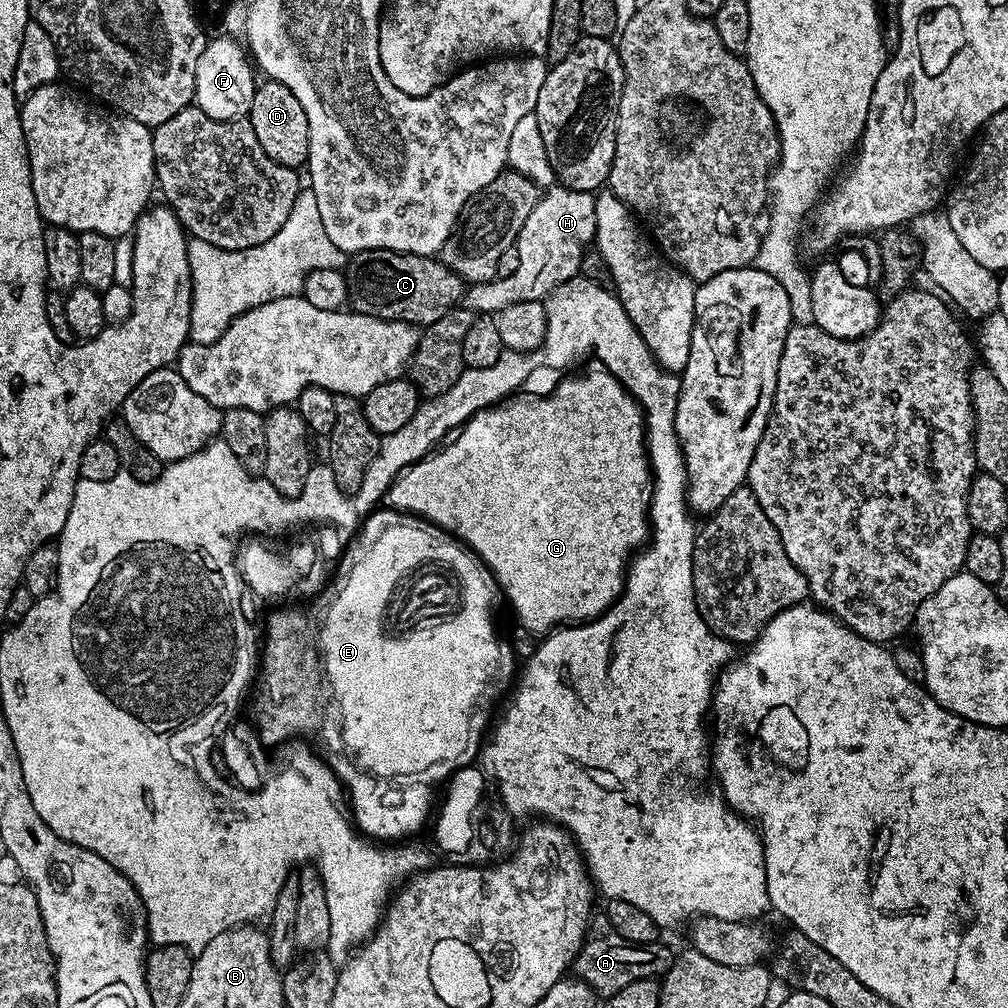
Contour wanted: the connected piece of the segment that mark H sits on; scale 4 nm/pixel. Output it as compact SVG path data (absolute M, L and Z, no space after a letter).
M563 186L547 189L541 195L538 206L530 210L530 218L526 218L526 226L522 226L516 239L518 270L507 278L471 285L465 291L463 307L472 314L495 314L506 306L514 306L514 302L544 300L558 286L580 276L580 263L595 238L596 196Z

